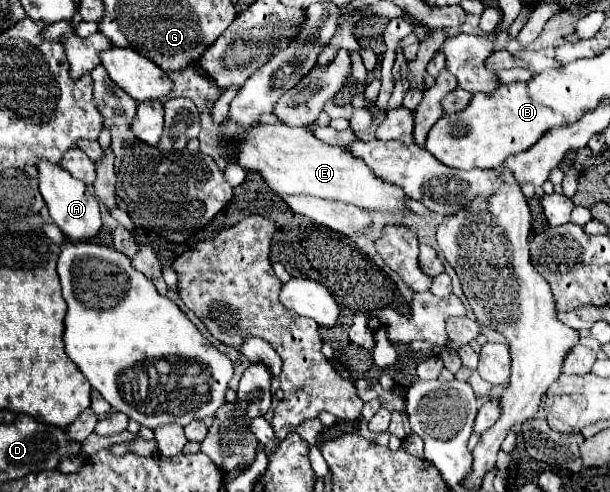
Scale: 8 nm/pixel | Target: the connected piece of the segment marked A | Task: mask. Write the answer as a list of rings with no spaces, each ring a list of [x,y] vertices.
[[[37,161],[35,167],[39,173],[39,189],[49,207],[49,215],[63,231],[63,235],[69,237],[69,241],[73,243],[95,237],[101,229],[101,215],[99,215],[99,203],[93,191],[83,181],[71,177],[69,171],[65,171],[61,165],[53,165],[49,161]]]

